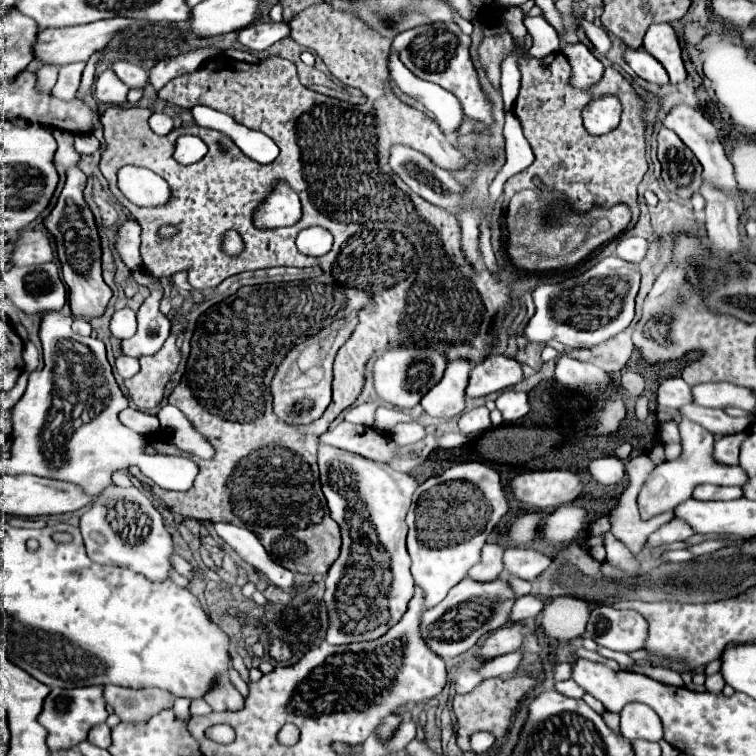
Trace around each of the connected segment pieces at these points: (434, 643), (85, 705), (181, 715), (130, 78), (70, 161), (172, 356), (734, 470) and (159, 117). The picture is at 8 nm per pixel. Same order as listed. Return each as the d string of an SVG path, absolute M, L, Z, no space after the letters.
M504 574L504 580L498 578L488 584L476 584L474 580L464 578L448 592L448 596L438 606L426 610L422 614L420 634L430 646L430 650L442 656L444 660L454 658L458 654L468 652L482 634L502 628L508 618L508 608L512 608L512 600L516 600L516 596L506 584L506 578L508 574Z
M88 686L88 688L52 688L50 694L44 698L42 712L38 716L38 722L48 730L46 744L50 752L58 750L72 750L82 740L86 740L90 728L104 724L108 718L108 712L104 710L104 696L100 686Z
M176 698L176 702L174 702L174 716L176 716L176 720L182 720L182 722L186 722L188 718L190 718L190 712L188 712L188 706L190 706L190 700L184 700L184 698Z
M114 62L112 64L112 70L116 72L116 76L128 86L128 88L144 88L142 84L138 86L138 82L146 80L148 84L148 72L136 64L130 64L130 62Z
M52 130L56 142L58 142L58 150L54 156L54 166L60 174L60 182L66 182L66 170L72 166L78 166L80 162L80 154L74 150L74 134L72 132L64 132L64 130Z
M175 313L174 320L171 320L171 333L166 344L154 356L140 358L140 372L124 382L136 406L158 406L160 404L162 388L166 386L166 382L170 380L172 372L176 370L181 360L180 351L174 342L186 327L186 319Z
M690 420L680 422L680 436L682 436L682 456L678 462L664 462L656 466L642 486L638 495L638 507L640 517L649 520L667 510L674 509L676 504L688 500L692 496L692 488L698 484L720 484L720 486L744 486L748 482L748 474L740 466L722 466L712 460L712 444L714 444L714 434L708 432L706 428L700 428L700 424L692 424Z
M154 114L154 116L150 116L150 128L156 134L166 136L172 130L172 118L166 116L166 114Z

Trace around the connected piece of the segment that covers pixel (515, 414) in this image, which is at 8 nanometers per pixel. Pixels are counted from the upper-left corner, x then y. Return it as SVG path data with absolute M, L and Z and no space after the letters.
M504 390L498 398L496 398L496 408L502 412L504 422L512 424L518 418L526 416L530 410L528 404L528 394L526 392L514 392L514 390Z

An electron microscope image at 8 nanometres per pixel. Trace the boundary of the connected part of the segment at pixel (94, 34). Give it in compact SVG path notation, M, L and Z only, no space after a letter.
M110 18L110 20L98 20L84 26L68 26L68 28L46 28L38 32L36 46L34 46L34 58L42 64L54 64L54 66L66 66L72 62L88 62L88 58L102 50L110 38L124 30L132 20L128 18Z

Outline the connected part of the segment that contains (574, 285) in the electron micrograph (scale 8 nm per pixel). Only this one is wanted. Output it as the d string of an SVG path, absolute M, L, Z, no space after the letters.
M616 256L600 260L580 276L558 284L542 284L534 290L536 314L528 322L524 336L530 342L558 340L570 348L596 346L622 332L634 318L634 298L640 286L640 272Z

